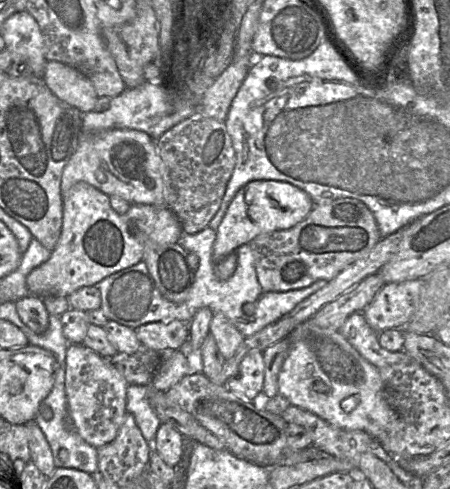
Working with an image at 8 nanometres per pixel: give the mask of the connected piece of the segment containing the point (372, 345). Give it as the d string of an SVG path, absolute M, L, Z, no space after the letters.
M360 312L351 314L338 331L366 360L377 368L397 363L409 356L403 349L392 352L381 347L378 342L378 333L369 326Z

